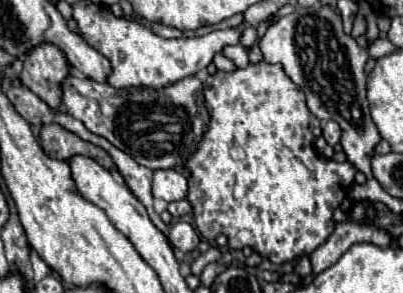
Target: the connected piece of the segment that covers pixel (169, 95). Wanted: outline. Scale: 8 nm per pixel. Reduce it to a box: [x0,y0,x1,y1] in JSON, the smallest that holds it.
[62,76,210,170]

